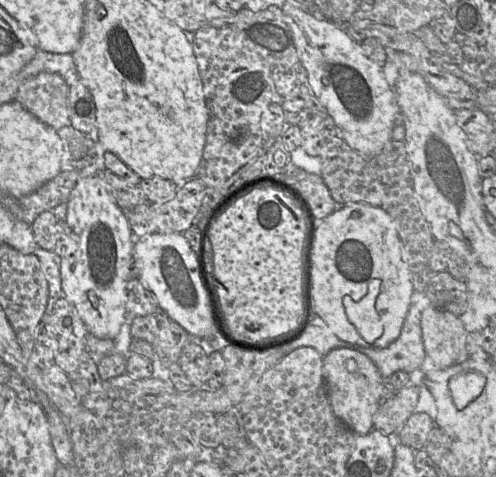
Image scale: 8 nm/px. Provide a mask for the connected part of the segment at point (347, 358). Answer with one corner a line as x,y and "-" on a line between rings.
337,347
323,356
323,377
328,399
335,416
356,435
367,434
373,427
373,416
381,401
383,376
373,361
355,348

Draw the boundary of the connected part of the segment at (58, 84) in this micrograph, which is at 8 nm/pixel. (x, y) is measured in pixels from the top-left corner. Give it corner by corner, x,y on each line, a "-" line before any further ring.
40,72
19,86
14,101
55,131
69,126
69,86
58,74

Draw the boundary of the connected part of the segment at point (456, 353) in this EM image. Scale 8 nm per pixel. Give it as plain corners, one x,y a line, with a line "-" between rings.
428,306
421,312
424,350
437,369
445,369
469,358
465,349
467,331
461,318

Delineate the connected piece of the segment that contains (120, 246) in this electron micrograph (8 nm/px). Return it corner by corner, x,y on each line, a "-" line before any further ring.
101,173
81,177
67,202
67,213
60,240
60,277
64,297
75,307
86,329
101,339
114,339
126,318
128,283
134,276
135,236
125,212
118,206

